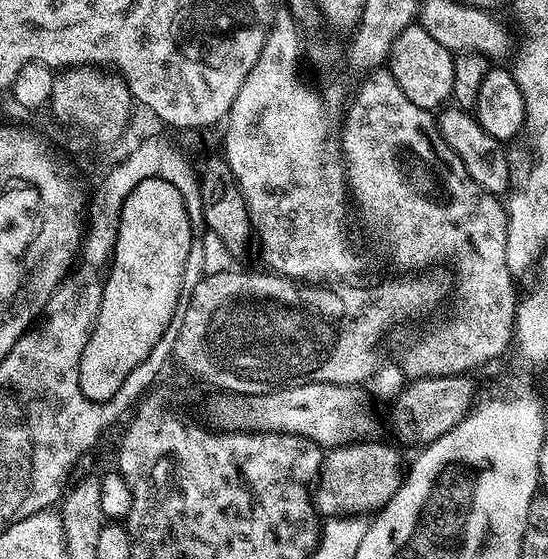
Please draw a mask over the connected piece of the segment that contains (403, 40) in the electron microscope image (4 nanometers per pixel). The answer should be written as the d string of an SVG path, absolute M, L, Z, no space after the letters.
M419 24L405 26L393 41L387 69L395 76L395 84L403 88L403 96L419 108L436 111L450 101L453 92L454 55L439 40L434 40Z

